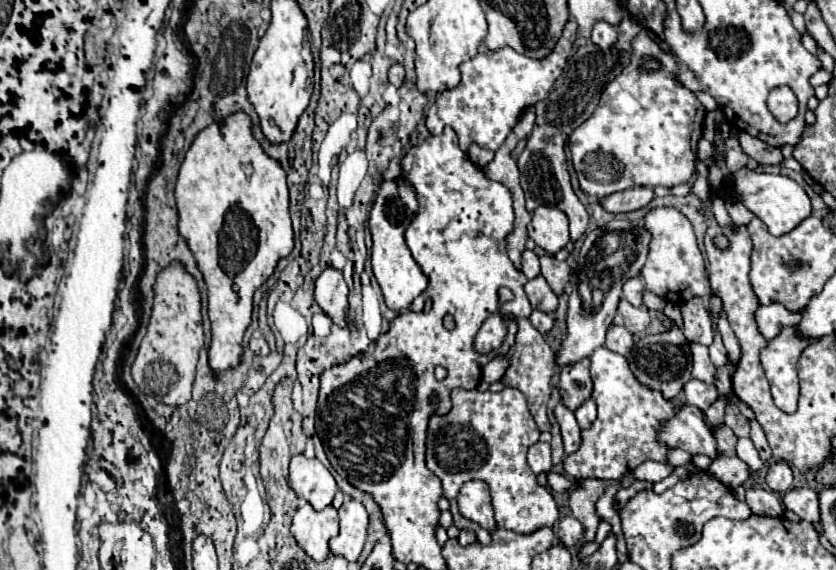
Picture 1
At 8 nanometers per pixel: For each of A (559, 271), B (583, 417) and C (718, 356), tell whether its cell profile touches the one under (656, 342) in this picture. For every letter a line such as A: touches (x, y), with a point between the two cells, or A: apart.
A: apart
B: apart
C: apart

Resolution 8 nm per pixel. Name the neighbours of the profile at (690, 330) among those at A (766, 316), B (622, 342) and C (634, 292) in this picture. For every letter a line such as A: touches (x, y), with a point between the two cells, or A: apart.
A: apart
B: apart
C: apart

